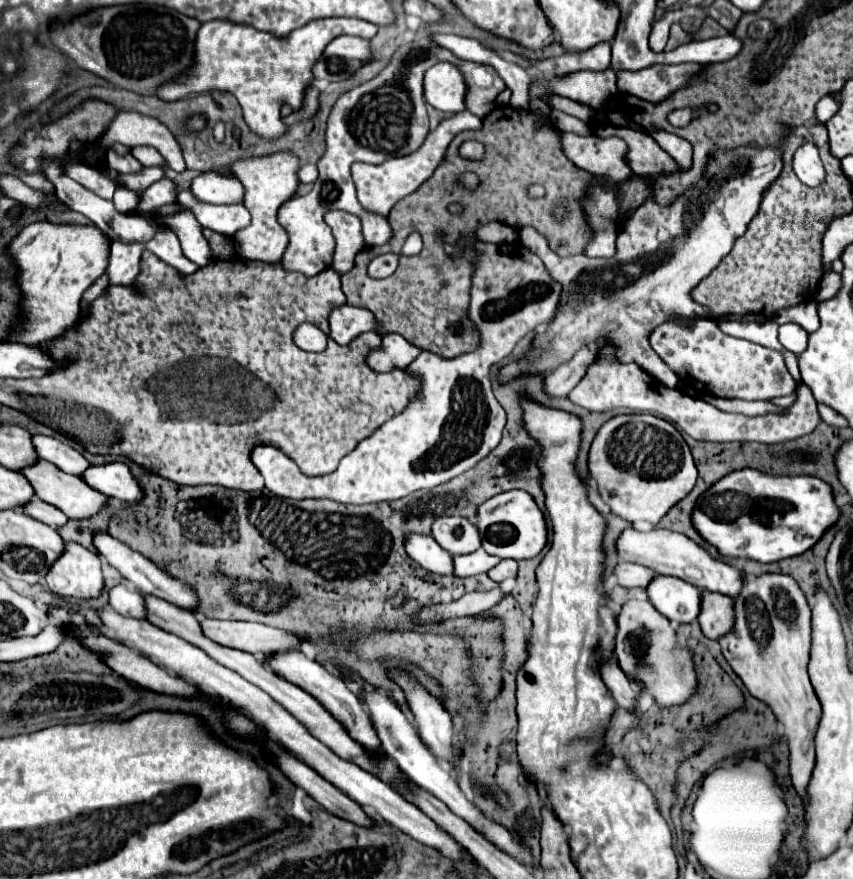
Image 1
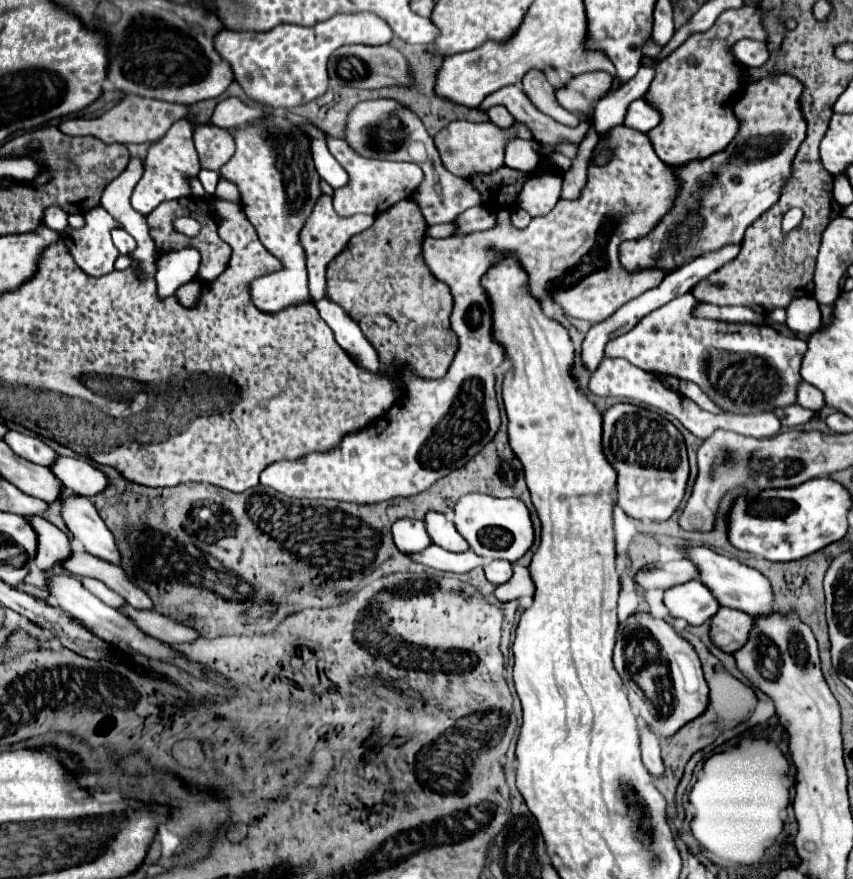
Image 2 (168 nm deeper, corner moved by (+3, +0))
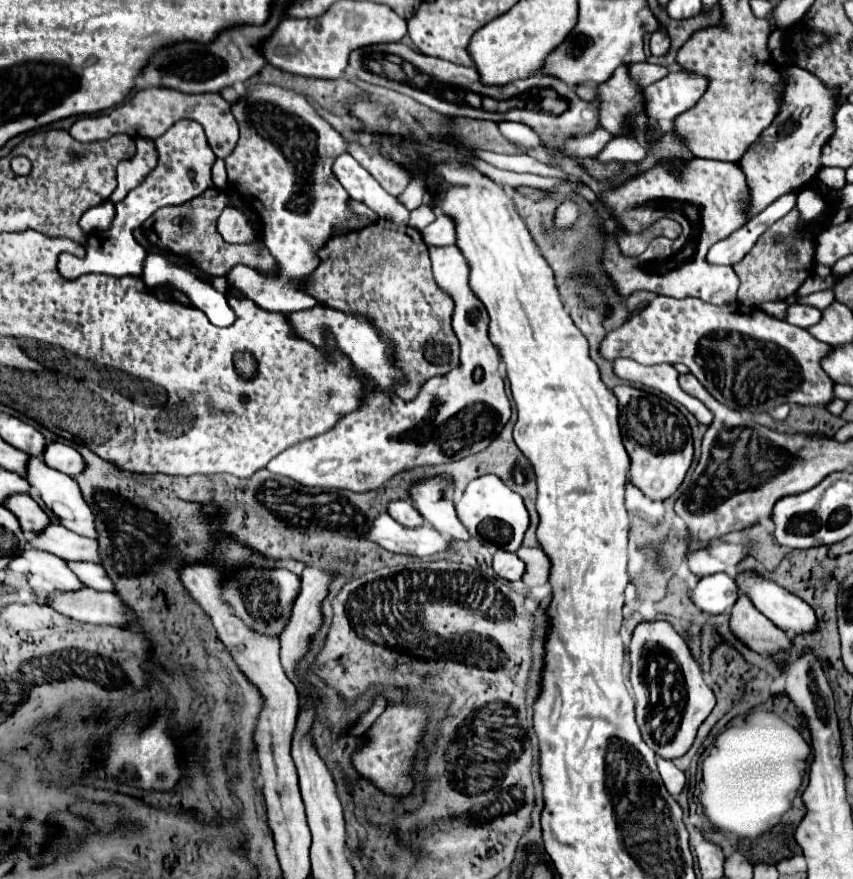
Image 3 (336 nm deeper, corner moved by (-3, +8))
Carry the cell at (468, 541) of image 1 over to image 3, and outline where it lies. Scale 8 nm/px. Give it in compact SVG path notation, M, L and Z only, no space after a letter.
M429 477L423 481L415 481L411 489L407 491L411 503L415 509L443 535L449 535L453 539L467 541L469 533L463 527L463 523L457 517L455 505L453 505L453 481L451 477Z

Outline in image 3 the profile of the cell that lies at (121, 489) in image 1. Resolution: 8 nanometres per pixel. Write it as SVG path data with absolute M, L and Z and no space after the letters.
M51 441L47 445L47 449L43 451L43 461L61 471L61 473L67 473L67 475L77 475L83 471L83 457L69 445L65 443L57 443L57 441Z

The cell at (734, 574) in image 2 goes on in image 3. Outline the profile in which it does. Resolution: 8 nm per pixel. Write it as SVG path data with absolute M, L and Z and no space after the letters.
M743 573L737 577L737 583L741 587L741 583L751 577L753 585L743 589L743 593L747 593L753 601L753 605L769 619L773 621L779 629L783 631L793 631L797 635L801 633L813 633L815 629L815 611L799 597L795 597L793 593L789 593L787 589L783 589L781 585L751 575L751 573Z

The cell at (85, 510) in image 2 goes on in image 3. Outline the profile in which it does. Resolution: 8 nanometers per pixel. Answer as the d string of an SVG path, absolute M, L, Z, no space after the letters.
M29 457L27 461L27 473L25 473L27 483L39 491L43 503L57 515L57 519L61 521L61 525L65 525L67 529L83 535L83 537L91 537L97 539L97 531L95 531L95 517L89 509L89 505L85 503L79 485L65 473L59 473L57 469L51 469L43 463L41 457Z

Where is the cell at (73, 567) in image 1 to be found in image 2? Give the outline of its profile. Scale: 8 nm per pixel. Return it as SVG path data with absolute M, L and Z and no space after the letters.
M29 517L27 521L33 525L33 529L39 535L39 547L35 559L37 567L43 573L51 573L57 565L61 565L61 561L65 561L65 557L69 557L69 553L73 553L69 539L63 531L59 531L43 517Z

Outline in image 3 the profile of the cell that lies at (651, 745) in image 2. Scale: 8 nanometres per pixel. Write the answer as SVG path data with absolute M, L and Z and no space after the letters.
M659 757L657 765L659 765L659 773L661 773L661 779L663 779L667 791L673 797L677 797L683 791L683 787L685 787L685 775L673 765L673 761L665 761L665 759Z

